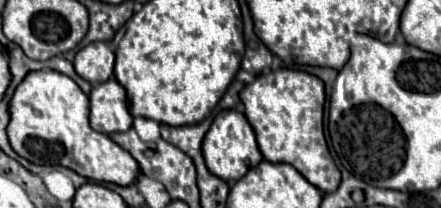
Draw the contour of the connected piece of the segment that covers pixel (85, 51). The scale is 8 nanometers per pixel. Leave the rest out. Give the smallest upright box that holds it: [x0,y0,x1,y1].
[75,42,115,82]

